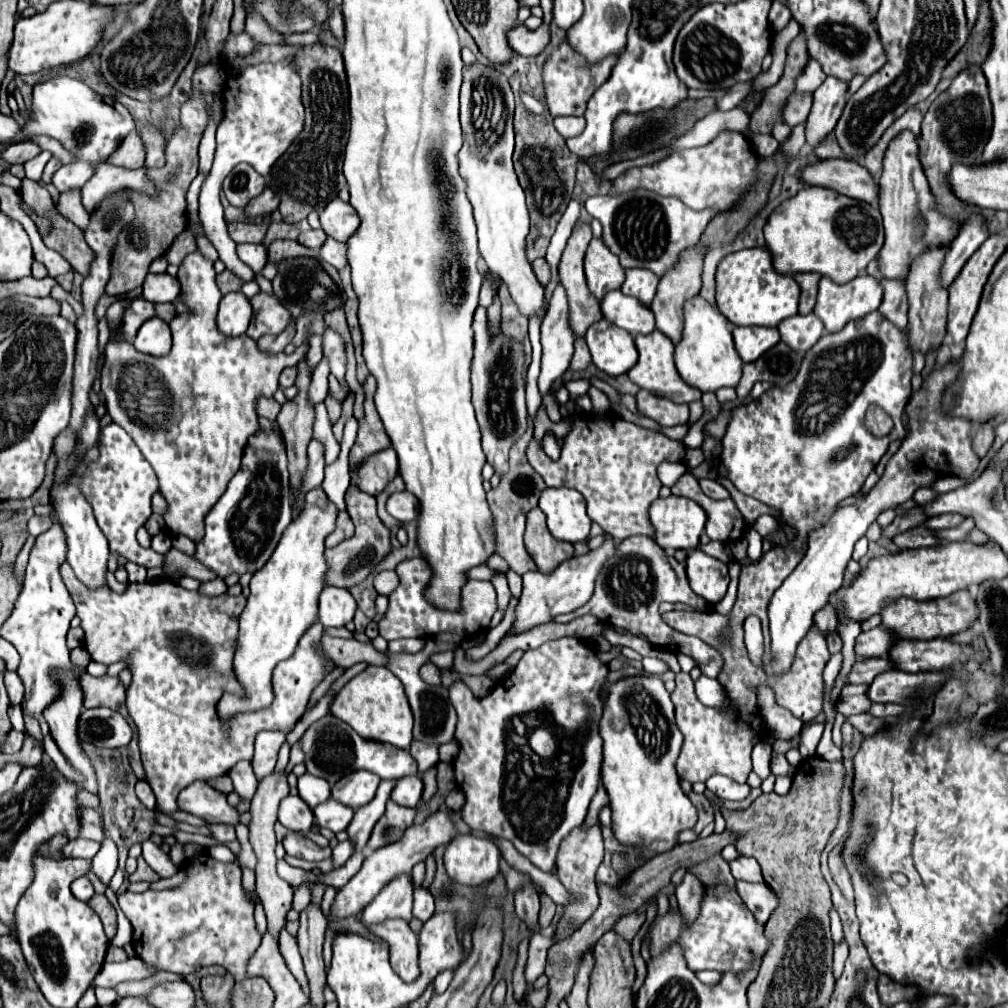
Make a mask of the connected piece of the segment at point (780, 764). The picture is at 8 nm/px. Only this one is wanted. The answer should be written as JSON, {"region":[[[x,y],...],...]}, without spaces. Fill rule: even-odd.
{"region":[[[776,753],[770,759],[770,769],[775,776],[778,775],[793,775],[795,769],[787,762],[785,754]]]}

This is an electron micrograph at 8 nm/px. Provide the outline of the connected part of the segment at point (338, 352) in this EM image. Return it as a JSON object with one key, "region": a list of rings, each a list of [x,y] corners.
{"region":[[[332,327],[324,331],[324,355],[330,359],[330,373],[338,377],[341,384],[346,385],[346,339]]]}

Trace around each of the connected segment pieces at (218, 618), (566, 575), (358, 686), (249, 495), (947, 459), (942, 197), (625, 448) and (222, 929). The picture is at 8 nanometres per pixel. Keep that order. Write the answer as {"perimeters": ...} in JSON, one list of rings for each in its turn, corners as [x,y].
{"perimeters":[[[[66,561],[60,565],[60,575],[74,599],[76,615],[80,617],[80,627],[86,635],[84,647],[90,653],[92,661],[110,665],[120,659],[128,659],[132,683],[126,691],[126,707],[132,721],[138,727],[138,741],[146,781],[156,795],[159,810],[166,815],[180,811],[177,804],[178,793],[192,781],[226,775],[230,767],[236,765],[240,759],[250,761],[254,751],[254,737],[258,731],[290,731],[302,717],[314,687],[318,687],[332,671],[332,667],[328,667],[328,655],[320,653],[322,625],[316,623],[312,625],[308,635],[302,637],[300,649],[296,649],[296,653],[288,661],[282,661],[282,665],[276,667],[272,679],[276,689],[274,703],[268,709],[256,713],[240,713],[232,721],[228,721],[228,727],[224,727],[216,717],[216,701],[222,697],[222,691],[240,693],[240,685],[232,673],[232,653],[236,649],[238,635],[238,621],[234,619],[234,615],[238,615],[244,609],[244,595],[200,597],[198,591],[186,591],[180,585],[170,583],[168,579],[162,579],[158,583],[128,583],[124,593],[114,593],[106,585],[98,589],[88,589],[84,583],[78,581],[78,577]]],[[[606,535],[606,541],[602,543],[602,547],[598,547],[596,551],[590,551],[582,557],[572,557],[568,561],[564,561],[554,573],[544,575],[538,571],[528,571],[522,575],[524,579],[524,589],[522,589],[522,597],[516,605],[516,619],[508,631],[508,635],[512,633],[528,633],[530,629],[550,623],[556,615],[560,613],[570,613],[578,607],[582,607],[594,591],[594,579],[596,573],[600,571],[600,565],[604,565],[604,561],[612,555],[612,549],[616,547],[614,539]]],[[[368,665],[362,673],[350,679],[334,697],[330,707],[332,715],[348,723],[360,737],[380,743],[390,743],[398,749],[408,749],[412,741],[412,709],[408,705],[408,697],[404,693],[402,681],[388,671],[386,667]]],[[[260,417],[260,429],[248,439],[242,467],[230,479],[226,493],[208,511],[206,533],[196,543],[194,559],[214,571],[220,579],[228,575],[256,573],[274,553],[284,529],[290,525],[292,505],[288,489],[288,459],[282,435],[274,431],[266,417]]],[[[948,363],[944,369],[934,371],[928,381],[922,383],[920,391],[910,397],[908,403],[908,415],[910,415],[910,435],[902,441],[900,449],[892,455],[892,459],[886,465],[884,475],[880,481],[872,487],[872,491],[858,499],[858,503],[850,507],[840,507],[832,521],[824,525],[824,529],[816,529],[816,533],[810,533],[808,539],[808,551],[804,559],[798,563],[798,567],[792,571],[792,575],[786,577],[786,581],[780,585],[780,589],[772,595],[772,601],[768,605],[768,617],[770,617],[770,653],[772,661],[770,665],[764,665],[764,671],[768,677],[784,675],[792,659],[796,655],[798,643],[806,637],[806,633],[814,625],[814,615],[820,611],[828,597],[842,587],[846,563],[852,557],[854,543],[864,537],[868,525],[886,509],[894,505],[902,505],[908,501],[918,487],[930,487],[938,477],[944,475],[944,463],[946,463],[946,475],[958,475],[958,477],[970,477],[976,469],[980,459],[972,453],[972,425],[964,419],[950,419],[942,415],[940,411],[940,399],[948,385],[958,375],[956,363]]],[[[968,65],[954,77],[950,87],[934,99],[928,113],[924,115],[922,135],[918,139],[920,163],[924,167],[932,193],[940,201],[940,207],[944,207],[946,213],[952,213],[952,217],[960,217],[960,221],[966,221],[966,205],[962,201],[956,201],[956,197],[952,197],[952,193],[944,189],[944,173],[948,173],[950,165],[954,165],[956,161],[964,161],[968,165],[978,163],[984,145],[988,143],[990,131],[992,105],[988,97],[986,77],[978,65]]],[[[578,415],[572,421],[570,433],[564,437],[562,455],[558,461],[552,461],[542,451],[542,445],[534,437],[526,449],[526,457],[530,465],[542,475],[548,487],[572,487],[580,491],[588,503],[588,517],[596,521],[606,533],[610,533],[614,539],[620,539],[620,541],[632,535],[652,537],[652,523],[648,519],[648,507],[654,499],[658,499],[658,491],[662,487],[660,479],[656,477],[656,467],[662,461],[682,461],[684,453],[686,453],[684,443],[672,441],[658,431],[638,427],[618,415]]],[[[208,855],[200,857],[200,861],[188,861],[184,865],[188,869],[186,885],[166,891],[152,891],[152,889],[144,893],[124,891],[122,895],[118,895],[120,909],[134,927],[132,945],[136,957],[140,957],[148,965],[154,965],[160,971],[174,971],[180,975],[192,973],[208,965],[222,965],[234,975],[236,981],[244,979],[246,961],[258,949],[262,933],[258,931],[254,921],[254,903],[248,897],[248,891],[242,887],[242,869],[236,863],[220,863]]]]}

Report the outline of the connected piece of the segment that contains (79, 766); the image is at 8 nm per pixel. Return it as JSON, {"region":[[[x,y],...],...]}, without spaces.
{"region":[[[74,685],[68,687],[68,693],[64,693],[60,703],[52,705],[52,709],[44,713],[44,719],[50,725],[50,735],[56,741],[62,755],[66,757],[66,761],[82,775],[78,787],[98,797],[98,781],[96,781],[92,761],[82,749],[78,739],[80,713],[82,713],[82,691],[78,685]]]}

